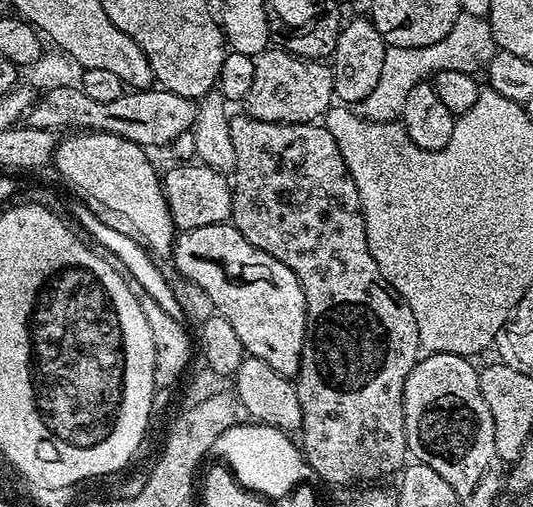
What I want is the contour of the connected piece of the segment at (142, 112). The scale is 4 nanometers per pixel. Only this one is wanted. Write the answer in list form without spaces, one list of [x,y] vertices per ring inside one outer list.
[[[80,87],[51,89],[44,92],[29,108],[33,119],[45,119],[45,123],[57,123],[61,129],[84,129],[86,132],[106,131],[115,137],[123,137],[146,149],[173,143],[188,132],[197,116],[197,103],[187,97],[179,97],[164,89],[130,90],[115,97],[115,101],[94,101]]]

